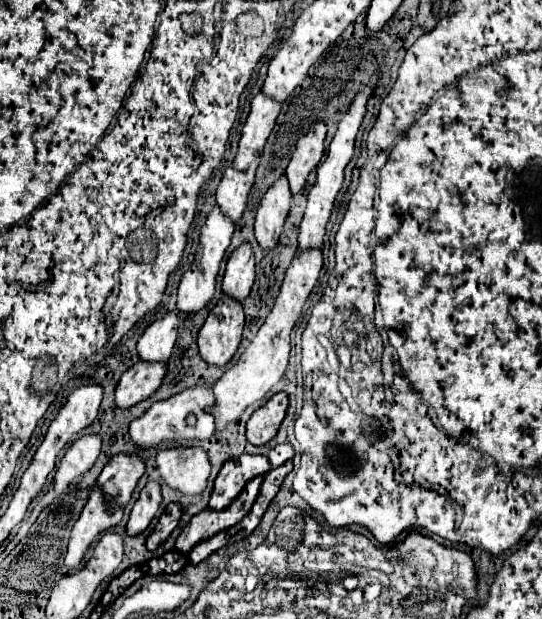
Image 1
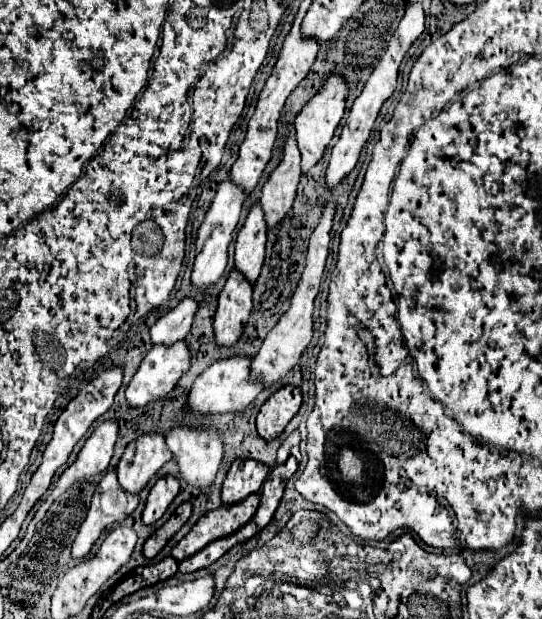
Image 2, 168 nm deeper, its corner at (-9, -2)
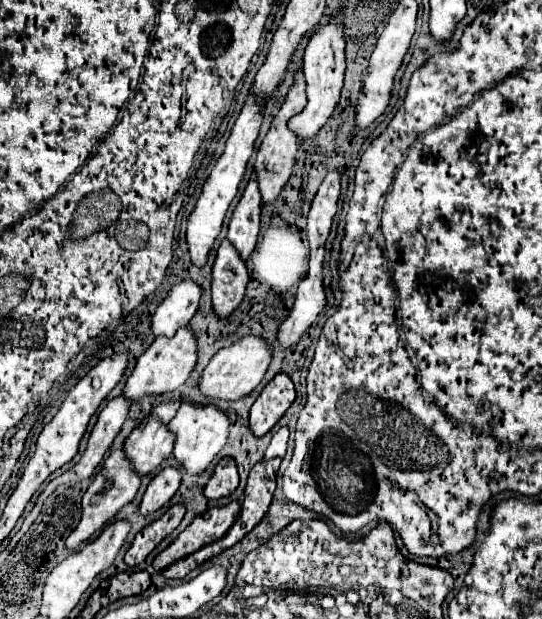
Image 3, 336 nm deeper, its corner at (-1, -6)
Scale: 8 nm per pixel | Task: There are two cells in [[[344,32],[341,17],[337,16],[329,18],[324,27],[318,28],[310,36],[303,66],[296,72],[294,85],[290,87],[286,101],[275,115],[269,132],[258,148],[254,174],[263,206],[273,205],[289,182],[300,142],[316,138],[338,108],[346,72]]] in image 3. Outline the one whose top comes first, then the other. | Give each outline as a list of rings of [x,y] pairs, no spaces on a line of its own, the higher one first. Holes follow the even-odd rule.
[[[331,17],[324,27],[318,28],[305,49],[302,70],[306,81],[307,104],[297,115],[291,117],[288,122],[289,129],[297,135],[299,142],[308,142],[316,138],[322,128],[330,121],[338,104],[340,93],[344,84],[346,72],[346,42],[344,38],[344,24],[341,17]]]
[[[302,69],[296,72],[296,80],[294,85],[290,87],[286,101],[279,109],[278,113],[273,119],[273,123],[269,128],[269,132],[265,135],[264,139],[257,152],[257,160],[255,161],[256,181],[258,183],[259,193],[261,194],[263,206],[273,205],[276,199],[279,198],[289,182],[294,166],[296,164],[296,153],[298,151],[300,142],[297,135],[289,129],[288,122],[291,117],[297,115],[307,104],[306,98],[306,81]]]

